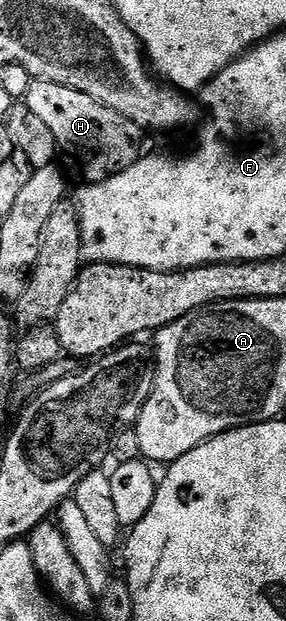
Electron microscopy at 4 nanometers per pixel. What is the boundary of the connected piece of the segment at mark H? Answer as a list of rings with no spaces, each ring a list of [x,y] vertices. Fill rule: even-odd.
[[[34,78],[23,102],[49,127],[51,134],[55,134],[58,149],[81,163],[82,181],[86,185],[101,183],[127,170],[143,155],[143,130],[138,124],[123,118],[123,114],[111,110],[103,102],[79,90],[71,90],[71,86]]]

